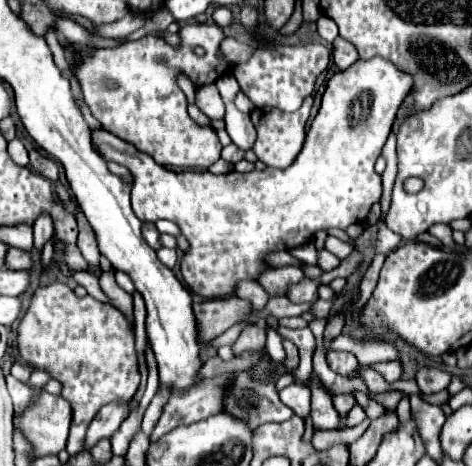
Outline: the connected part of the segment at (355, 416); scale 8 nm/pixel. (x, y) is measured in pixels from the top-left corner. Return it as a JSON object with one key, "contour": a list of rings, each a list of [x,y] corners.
{"contour":[[[354,405],[354,407],[344,415],[344,419],[346,419],[346,427],[354,427],[354,425],[358,425],[358,423],[362,423],[362,421],[366,419],[366,413],[362,411],[360,405]]]}

